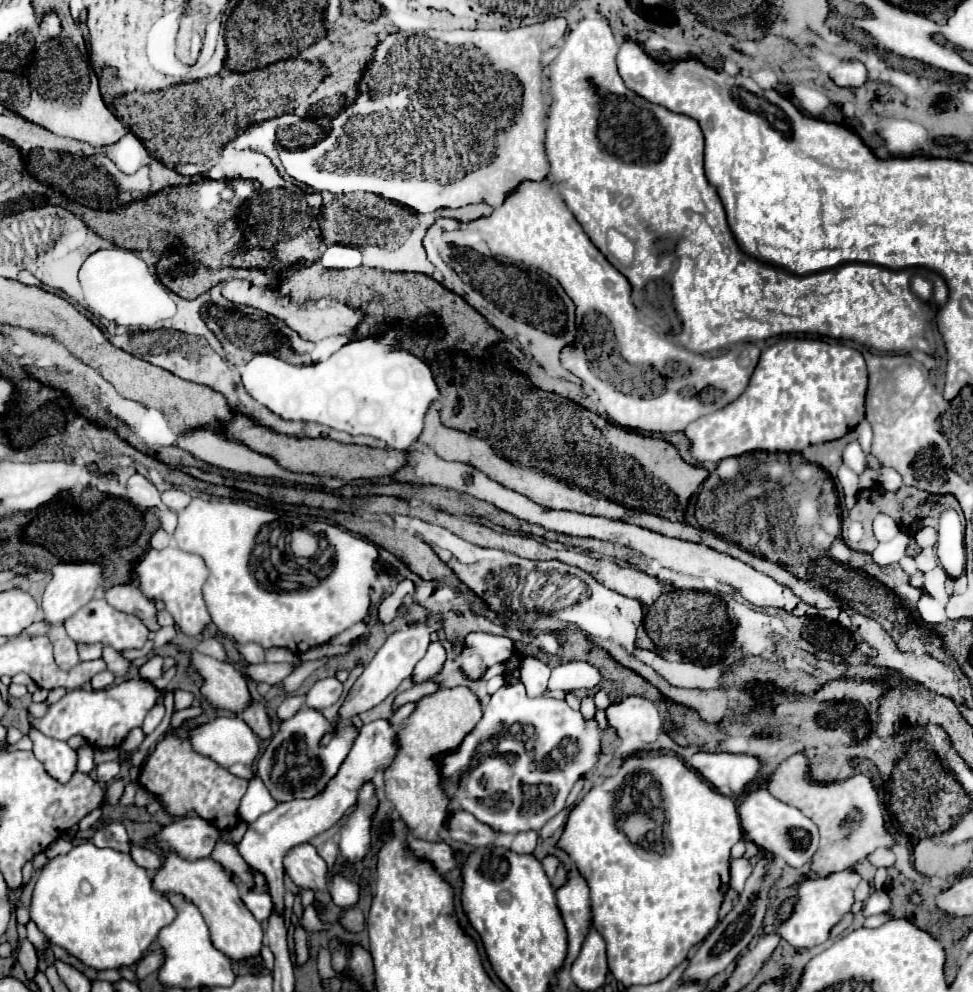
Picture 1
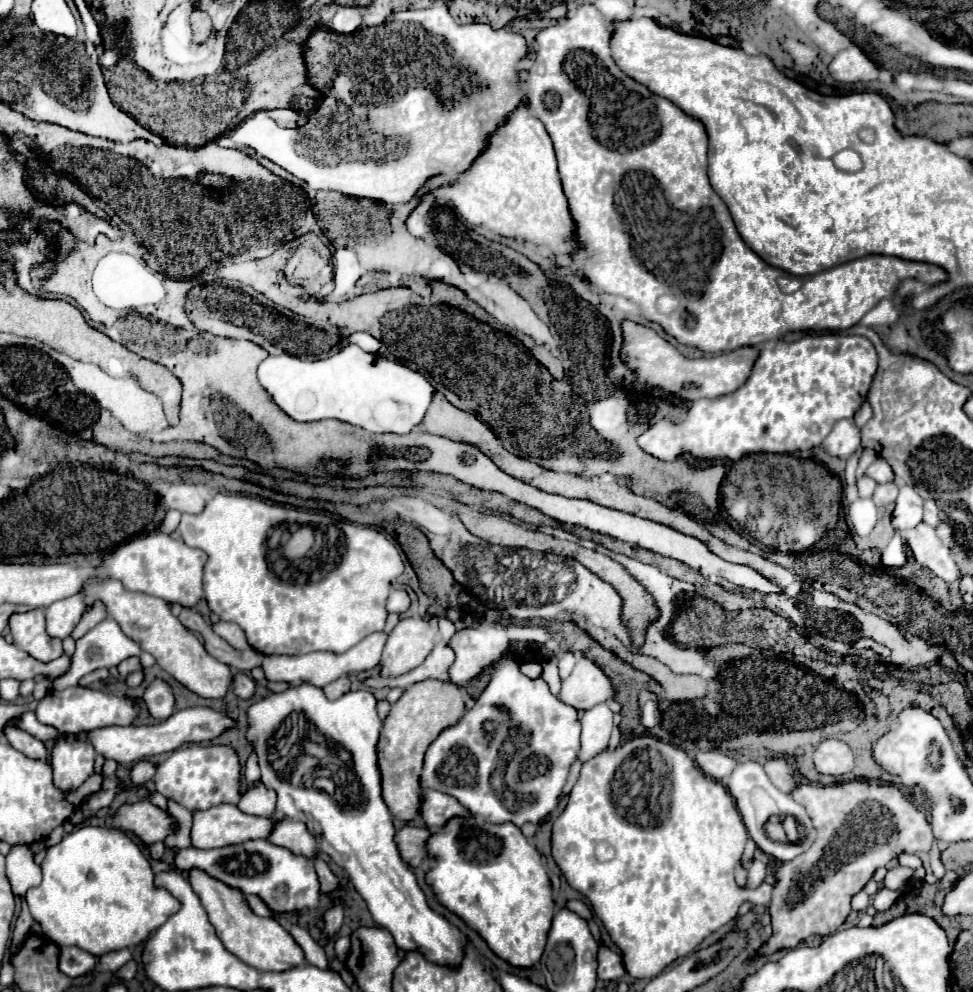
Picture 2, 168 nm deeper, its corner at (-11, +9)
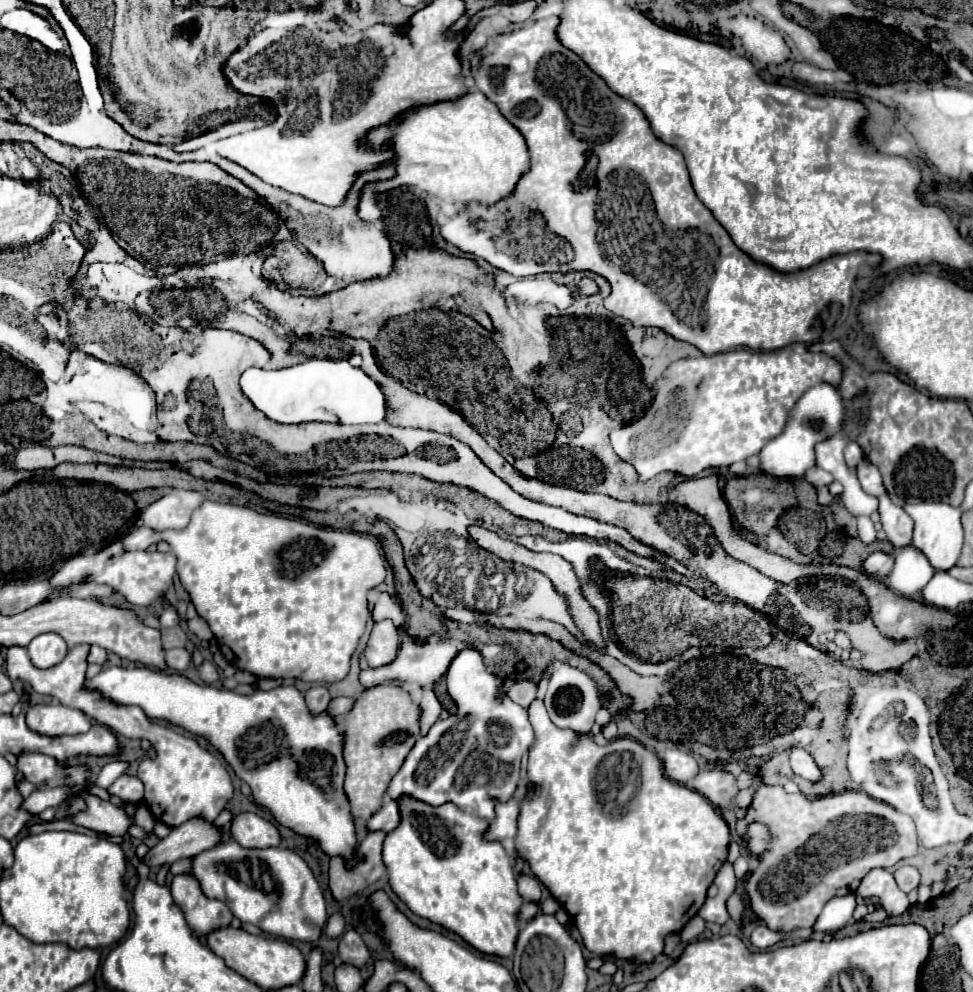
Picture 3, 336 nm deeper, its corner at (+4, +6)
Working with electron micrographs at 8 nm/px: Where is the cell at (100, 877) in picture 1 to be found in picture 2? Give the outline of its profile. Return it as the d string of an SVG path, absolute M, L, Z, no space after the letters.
M82 825L66 835L56 847L50 847L42 861L42 883L26 893L32 917L42 925L48 939L60 945L76 945L92 955L106 955L148 939L170 915L180 911L180 901L172 899L166 889L154 885L154 873L140 847L118 829Z

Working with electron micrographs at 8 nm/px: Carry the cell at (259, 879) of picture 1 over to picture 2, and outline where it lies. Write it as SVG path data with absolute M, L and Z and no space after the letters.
M258 839L242 845L230 845L220 849L178 849L174 851L174 865L180 871L198 867L212 877L228 883L230 887L240 887L244 895L256 893L274 911L300 911L304 907L316 909L320 903L320 885L314 867L284 847L276 847L270 841Z

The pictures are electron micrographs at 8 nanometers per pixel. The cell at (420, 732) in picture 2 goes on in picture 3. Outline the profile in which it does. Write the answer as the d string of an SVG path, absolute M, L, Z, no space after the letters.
M379 684L379 686L367 688L355 698L353 708L347 712L347 718L341 724L341 732L345 734L345 750L343 750L345 766L347 766L347 770L345 770L345 794L347 794L349 804L351 804L351 814L357 822L365 822L373 812L377 812L381 808L383 794L387 790L389 780L401 768L403 760L407 758L409 750L415 744L413 736L417 736L417 732L419 732L417 718L419 718L417 704L411 702L409 694L403 688L393 686L393 684Z

